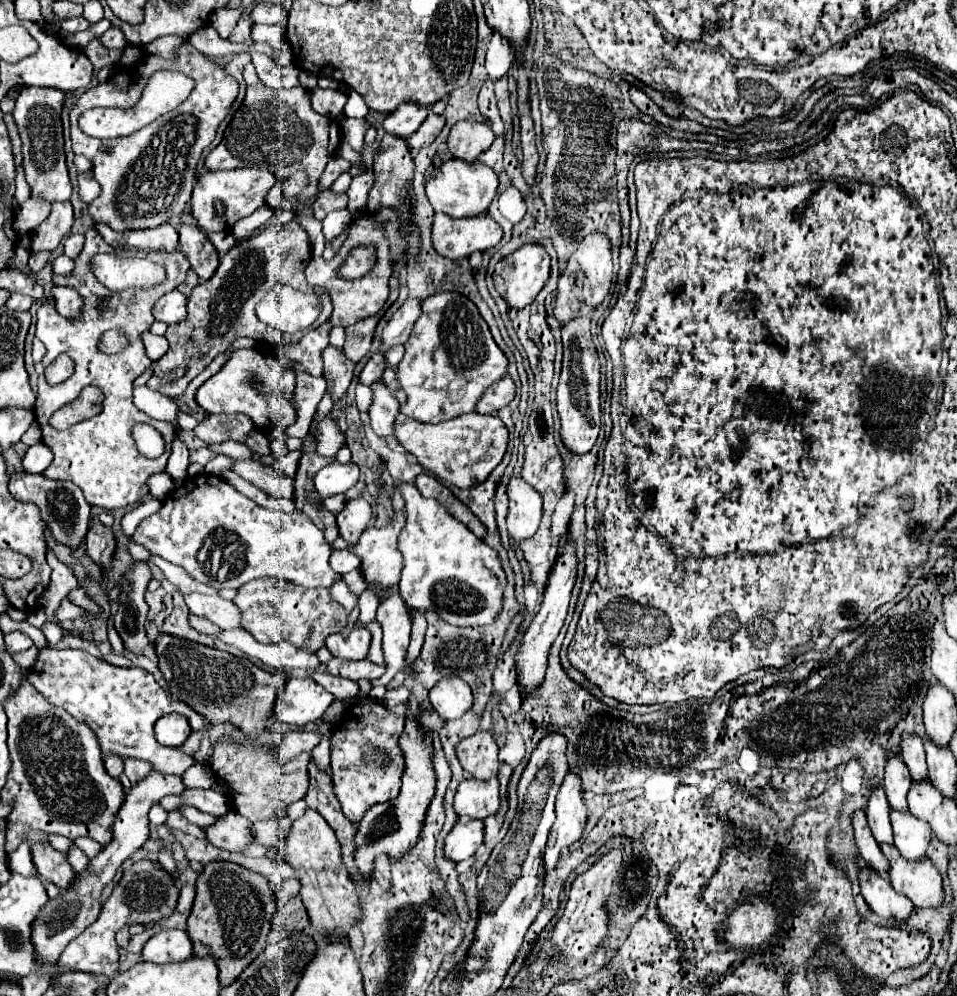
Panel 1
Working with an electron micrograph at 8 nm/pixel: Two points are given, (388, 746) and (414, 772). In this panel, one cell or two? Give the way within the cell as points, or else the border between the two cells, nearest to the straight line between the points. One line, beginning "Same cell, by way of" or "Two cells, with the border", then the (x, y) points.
Two cells, with the border (371, 806), (393, 800), (400, 793), (404, 763), (402, 751), (398, 746), (398, 740), (402, 732), (404, 732), (405, 719), (408, 715)

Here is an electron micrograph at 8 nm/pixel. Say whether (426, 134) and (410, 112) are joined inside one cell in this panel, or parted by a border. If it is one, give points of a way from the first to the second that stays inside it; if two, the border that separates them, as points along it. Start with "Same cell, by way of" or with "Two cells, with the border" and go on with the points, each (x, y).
Two cells, with the border (407, 139), (410, 136), (412, 136), (412, 134), (422, 125), (422, 122), (426, 120), (428, 114), (431, 112)

